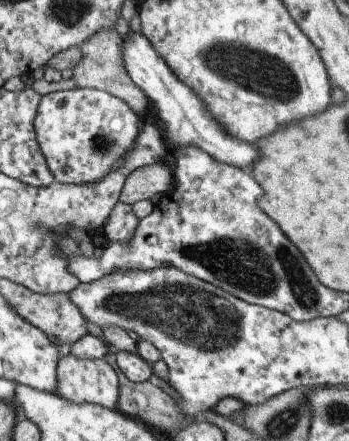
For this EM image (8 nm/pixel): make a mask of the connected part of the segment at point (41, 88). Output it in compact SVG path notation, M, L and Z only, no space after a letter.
M113 28L103 29L95 33L80 46L79 50L81 51L81 60L72 69L72 77L69 80L60 79L58 82L46 82L44 79L36 79L36 82L32 81L29 89L41 96L54 91L68 91L83 87L97 89L122 100L140 118L147 116L149 110L148 99L128 77L123 66L122 41Z

